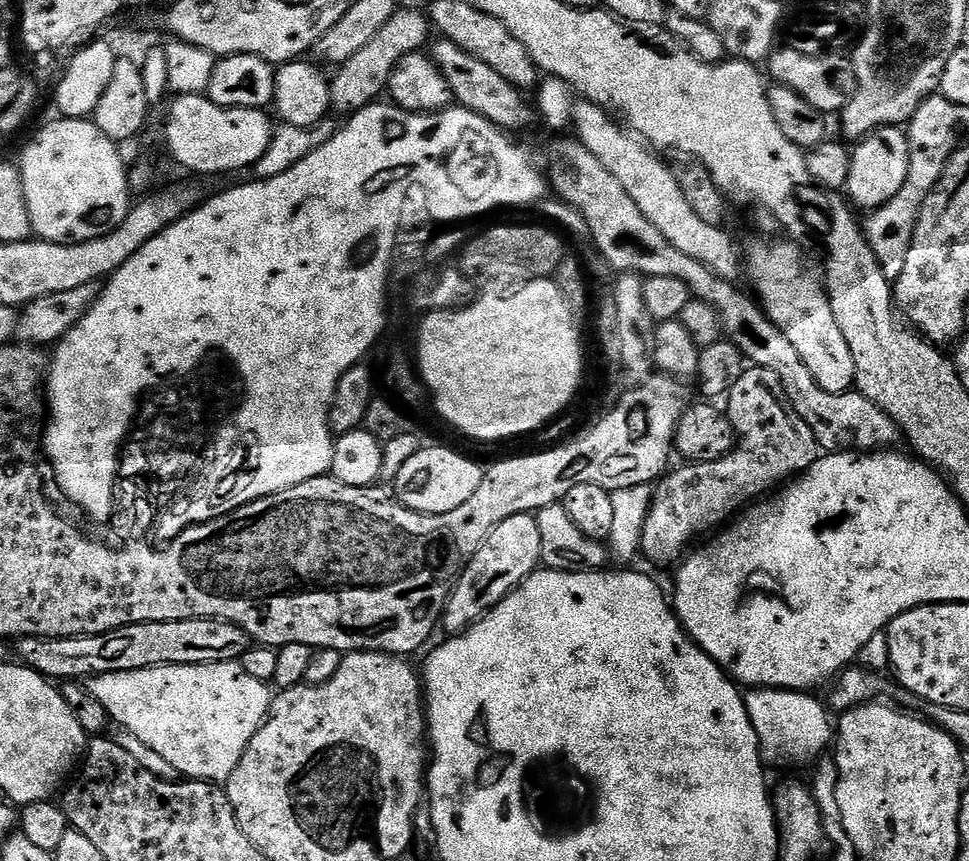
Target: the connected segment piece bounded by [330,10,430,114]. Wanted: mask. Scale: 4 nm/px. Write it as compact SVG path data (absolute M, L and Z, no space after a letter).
M398 10L354 58L350 58L344 64L335 69L336 77L331 77L332 85L332 108L335 111L351 114L362 110L368 104L375 104L387 93L388 83L402 58L421 51L429 43L428 32L430 33L430 21L423 11L404 12Z

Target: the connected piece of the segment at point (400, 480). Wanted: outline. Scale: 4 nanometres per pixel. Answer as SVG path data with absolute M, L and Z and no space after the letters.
M421 447L414 458L398 470L398 478L394 481L394 495L401 504L415 512L426 514L446 514L450 510L458 510L474 490L484 480L485 469L479 468L468 456L455 452L452 448Z

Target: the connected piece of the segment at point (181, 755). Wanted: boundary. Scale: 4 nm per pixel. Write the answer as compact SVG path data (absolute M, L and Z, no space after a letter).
M230 660L217 664L163 664L142 670L122 670L110 674L98 674L87 681L86 687L90 694L94 694L94 698L98 698L98 702L102 702L102 706L106 706L109 717L115 723L117 720L123 731L134 734L134 738L146 742L146 746L150 746L150 750L162 754L162 758L166 758L166 762L170 762L170 766L174 766L181 777L209 782L226 782L230 778L230 774L234 774L242 754L246 754L246 746L250 746L250 738L254 738L254 734L258 734L258 730L264 725L264 719L268 717L274 695L273 689L265 681L246 674L243 666Z

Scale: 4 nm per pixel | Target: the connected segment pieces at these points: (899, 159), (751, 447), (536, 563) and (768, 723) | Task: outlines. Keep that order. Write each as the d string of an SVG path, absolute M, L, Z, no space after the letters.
M903 127L877 128L870 136L865 136L851 149L850 178L846 196L857 209L871 210L880 208L898 190L902 190L902 182L906 182L906 174L910 170L910 150L908 134Z
M755 366L745 367L742 378L738 378L738 382L734 382L734 386L728 391L726 403L728 403L726 415L728 421L734 426L737 438L732 453L705 464L689 463L684 466L688 468L680 468L677 472L669 471L659 481L660 489L658 487L655 489L652 505L645 520L645 528L642 530L639 551L643 558L645 556L650 563L657 564L660 568L671 569L685 555L684 547L695 536L700 536L711 528L719 529L727 525L741 510L767 497L785 482L799 477L822 455L820 443L814 438L814 430L810 430L810 426L806 426L806 422L802 422L802 418L796 416L786 390L782 390L782 382L778 382L778 378L770 374L770 370Z
M533 513L514 514L514 518L506 518L506 522L497 526L490 538L486 538L471 562L464 566L460 579L456 581L456 587L448 598L448 606L442 617L443 627L448 627L449 633L459 634L478 623L495 604L505 600L531 572L541 567L541 550L542 534L538 534L538 522Z
M754 688L743 693L754 734L758 734L760 755L769 765L804 764L829 751L834 724L828 721L829 709L814 697L806 692L791 692L788 688Z

